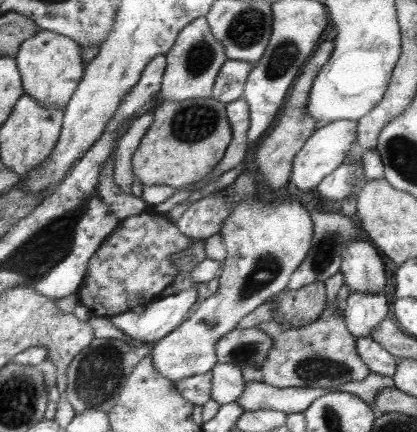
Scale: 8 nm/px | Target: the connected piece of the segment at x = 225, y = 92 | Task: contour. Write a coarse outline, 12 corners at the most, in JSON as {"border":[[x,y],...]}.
{"border":[[227,59],[211,97],[223,104],[243,97],[255,64]]}

